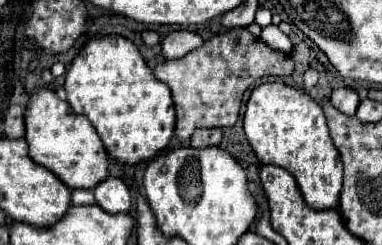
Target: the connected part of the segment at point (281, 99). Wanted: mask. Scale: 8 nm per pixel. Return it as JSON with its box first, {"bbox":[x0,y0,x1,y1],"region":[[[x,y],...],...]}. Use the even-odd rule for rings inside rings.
{"bbox":[244,82,342,210],"region":[[[264,82],[258,88],[254,88],[248,98],[248,104],[246,104],[244,132],[246,132],[246,138],[252,146],[252,150],[256,152],[256,156],[262,164],[280,166],[296,178],[298,188],[310,208],[326,210],[326,208],[338,206],[338,196],[340,196],[340,188],[342,188],[342,162],[336,152],[336,146],[332,146],[332,138],[328,134],[326,118],[324,118],[320,104],[314,102],[304,90],[286,86],[282,82]]]}

